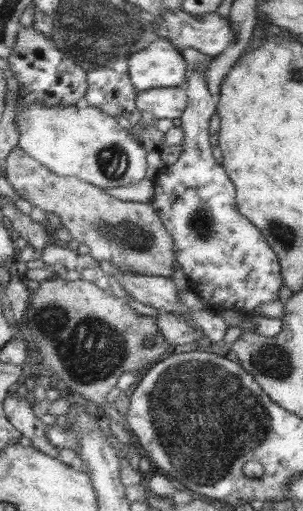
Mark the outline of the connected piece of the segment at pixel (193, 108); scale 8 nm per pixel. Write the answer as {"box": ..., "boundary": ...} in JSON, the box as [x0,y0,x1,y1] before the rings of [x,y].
{"box":[151,65,285,317],"boundary":[[[209,65],[198,66],[181,88],[188,95],[188,109],[181,118],[182,130],[186,134],[183,151],[173,166],[164,167],[154,178],[154,198],[151,206],[157,211],[164,226],[177,244],[177,261],[189,277],[190,288],[201,295],[209,305],[221,305],[237,313],[252,317],[256,307],[280,299],[280,289],[285,283],[281,260],[276,251],[262,236],[257,225],[242,215],[237,202],[237,187],[222,164],[216,163],[212,155],[214,139],[210,136],[210,119],[216,114],[218,96],[210,93],[210,80],[206,78]]]}

